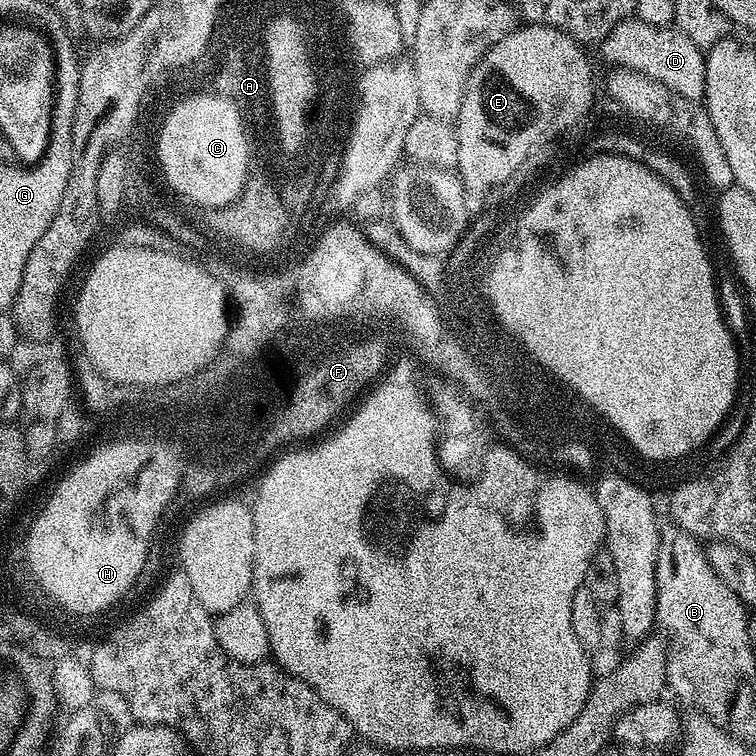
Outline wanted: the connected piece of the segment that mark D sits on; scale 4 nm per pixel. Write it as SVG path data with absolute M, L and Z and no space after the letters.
M635 18L623 20L599 45L600 52L608 66L638 70L674 90L674 94L682 94L682 98L703 101L706 90L705 53L686 34L673 26L650 26L650 22L642 22Z

